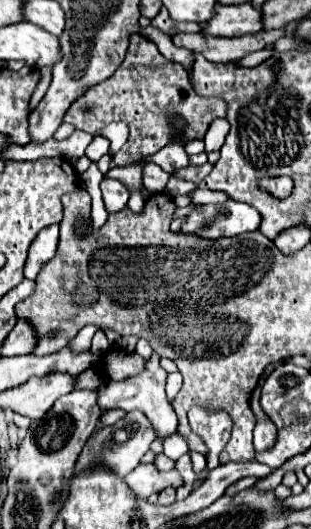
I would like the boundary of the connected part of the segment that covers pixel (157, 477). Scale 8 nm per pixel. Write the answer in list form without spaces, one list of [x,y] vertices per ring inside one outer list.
[[[141,463],[137,465],[135,471],[131,471],[125,481],[129,483],[129,487],[143,499],[147,499],[151,493],[155,491],[163,491],[165,487],[181,487],[183,479],[177,471],[169,471],[163,473],[155,467],[155,463]]]

